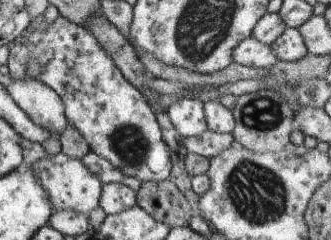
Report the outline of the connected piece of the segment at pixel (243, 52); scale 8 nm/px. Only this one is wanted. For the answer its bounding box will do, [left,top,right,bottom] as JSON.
[233,36,278,68]

